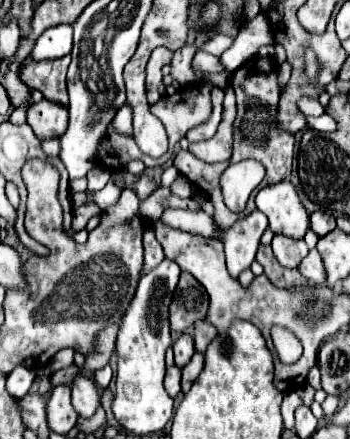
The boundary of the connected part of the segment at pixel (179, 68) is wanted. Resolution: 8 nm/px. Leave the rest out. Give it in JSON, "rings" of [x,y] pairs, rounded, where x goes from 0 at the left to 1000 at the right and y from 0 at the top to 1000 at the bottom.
{"rings":[[[560,87],[560,96],[549,103],[529,103],[497,118],[489,141],[489,173],[517,196],[540,196],[557,189],[557,169],[546,157],[546,141],[566,105],[577,105],[583,96],[589,96],[589,87]]]}

